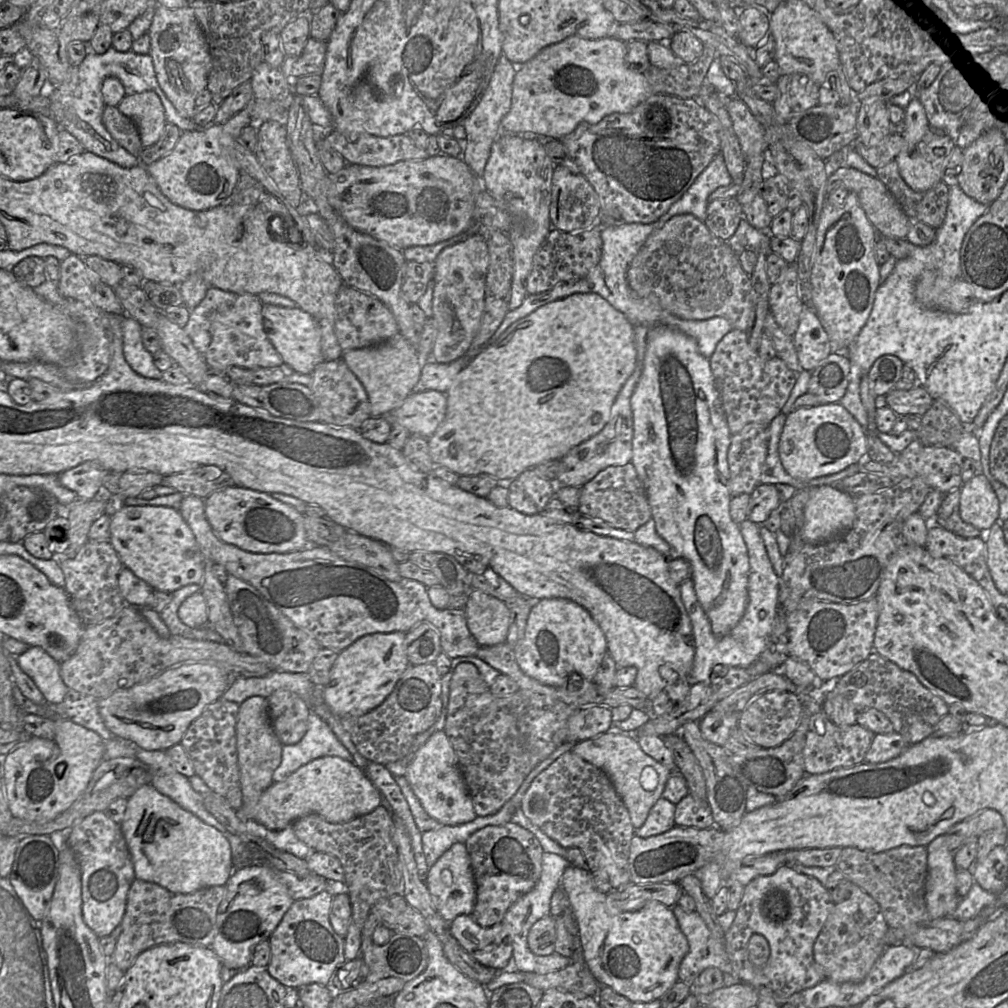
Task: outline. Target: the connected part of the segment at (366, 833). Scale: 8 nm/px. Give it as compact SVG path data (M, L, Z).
M385 805L345 823L331 823L316 814L308 814L291 825L296 837L315 852L331 854L339 859L351 903L351 920L361 929L371 907L379 899L403 894L397 848L392 841L393 825L393 813Z

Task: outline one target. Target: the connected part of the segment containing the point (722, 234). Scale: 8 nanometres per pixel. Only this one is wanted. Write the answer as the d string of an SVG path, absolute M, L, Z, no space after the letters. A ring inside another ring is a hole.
M731 197L709 202L704 224L716 237L728 241L742 219L742 205L737 197Z

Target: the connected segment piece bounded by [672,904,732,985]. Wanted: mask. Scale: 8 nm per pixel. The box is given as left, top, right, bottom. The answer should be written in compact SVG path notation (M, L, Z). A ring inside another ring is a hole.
M677 904L673 906L672 910L681 931L684 933L689 943L689 951L683 958L679 967L679 980L688 985L692 985L700 973L710 967L718 968L723 974L732 973L732 965L726 952L724 939L715 937L705 924L702 917L696 911L687 913Z

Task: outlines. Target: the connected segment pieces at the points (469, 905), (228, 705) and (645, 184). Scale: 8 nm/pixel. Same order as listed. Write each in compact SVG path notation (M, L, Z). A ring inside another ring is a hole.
M455 843L428 869L427 889L442 918L450 924L459 915L471 915L476 903L476 882L464 843Z
M220 697L209 704L201 715L192 722L180 743L193 764L195 774L204 781L211 791L223 797L231 788L239 786L240 773L236 748L236 720L239 707L240 704L223 700Z
M653 94L637 105L630 113L613 113L604 117L597 124L582 122L573 132L558 141L565 146L568 157L575 161L575 163L580 167L581 174L594 188L598 195L603 215L609 216L615 221L623 221L624 223L649 224L655 222L665 214L669 208L683 196L713 158L721 152L720 131L721 124L718 118L704 107L700 103L700 100L695 100L694 98L683 99L668 94Z

